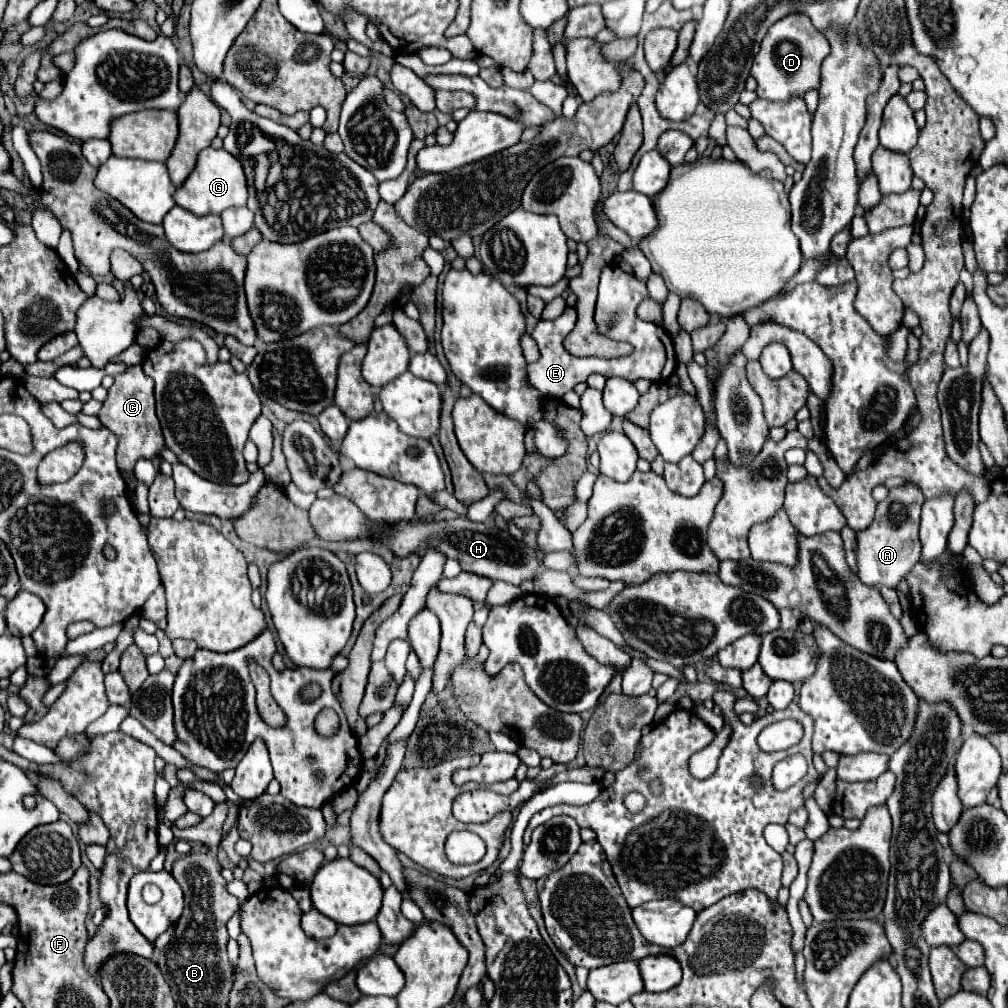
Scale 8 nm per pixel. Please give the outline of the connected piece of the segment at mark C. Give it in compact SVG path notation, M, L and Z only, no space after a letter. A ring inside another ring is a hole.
M129 366L123 374L113 376L115 382L107 392L107 398L103 402L103 408L99 412L99 420L119 436L119 448L117 448L117 468L121 474L129 476L129 492L135 492L137 478L133 474L135 464L145 458L161 458L161 450L165 448L163 432L159 426L159 420L155 416L155 398L153 398L153 380L141 370L141 366Z

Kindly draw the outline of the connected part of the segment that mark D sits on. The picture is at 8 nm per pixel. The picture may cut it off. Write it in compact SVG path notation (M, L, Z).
M789 14L773 24L761 42L759 54L753 58L751 76L757 80L757 96L765 100L787 100L791 92L805 94L811 88L819 88L821 62L829 54L827 38L813 28L809 16Z

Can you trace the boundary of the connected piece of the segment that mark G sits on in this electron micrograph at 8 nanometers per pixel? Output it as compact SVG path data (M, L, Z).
M205 148L197 156L197 164L193 172L189 174L189 180L181 184L181 188L175 190L173 200L193 212L193 214L221 214L225 208L231 206L245 206L247 202L247 184L245 184L245 174L235 156L231 156L225 150L213 150Z

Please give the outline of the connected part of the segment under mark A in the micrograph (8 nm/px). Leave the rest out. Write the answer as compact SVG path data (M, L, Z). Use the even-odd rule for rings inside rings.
M913 484L889 490L889 496L879 502L873 524L857 534L857 576L867 586L887 586L897 588L899 580L909 574L909 570L919 562L921 544L917 540L919 516L923 506L921 490Z

